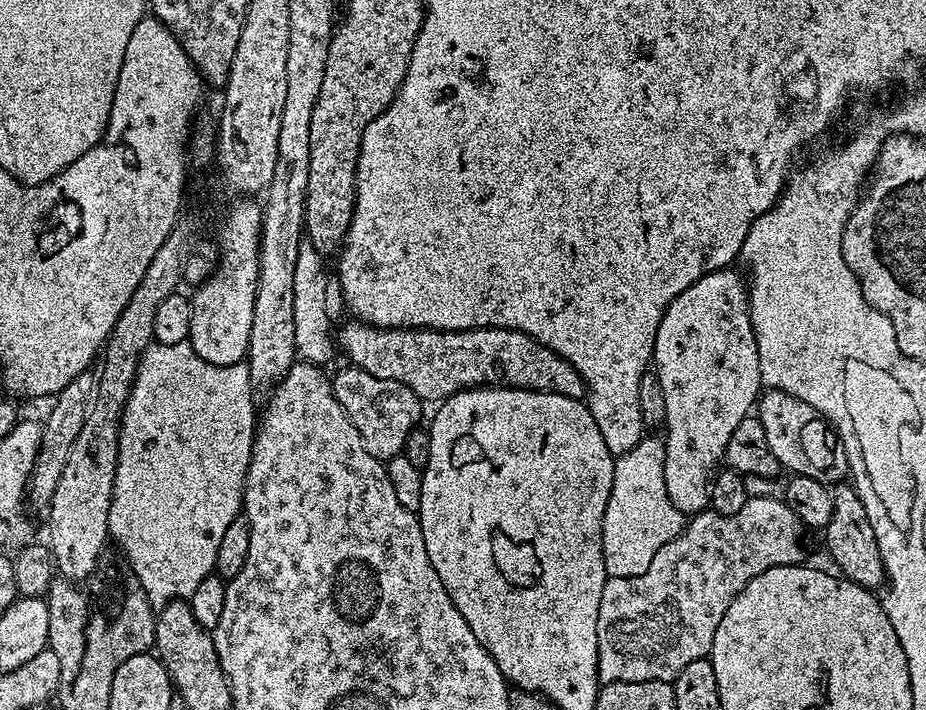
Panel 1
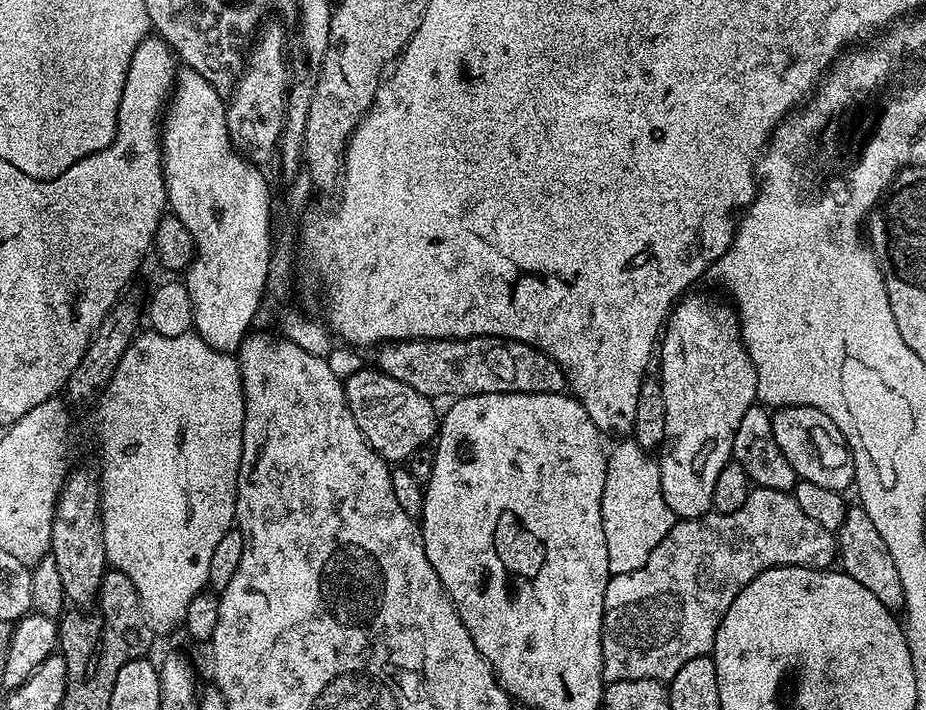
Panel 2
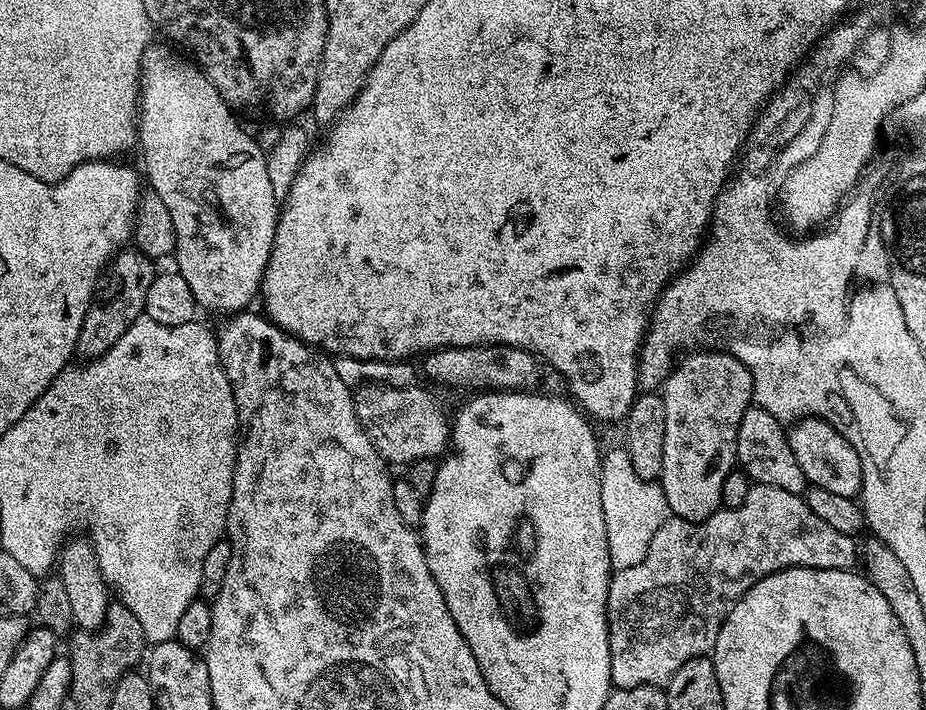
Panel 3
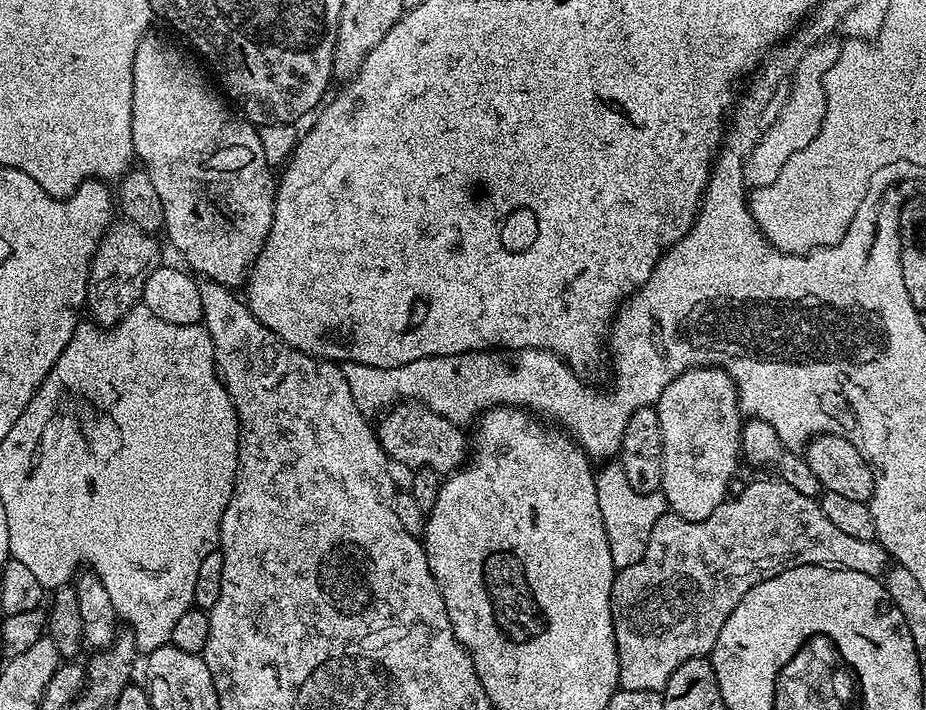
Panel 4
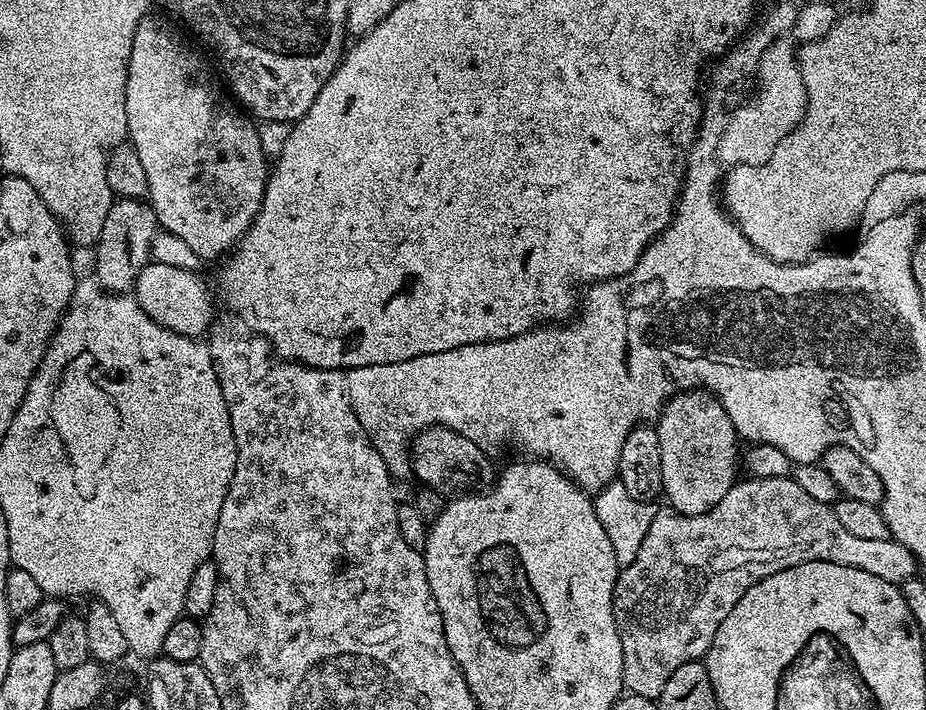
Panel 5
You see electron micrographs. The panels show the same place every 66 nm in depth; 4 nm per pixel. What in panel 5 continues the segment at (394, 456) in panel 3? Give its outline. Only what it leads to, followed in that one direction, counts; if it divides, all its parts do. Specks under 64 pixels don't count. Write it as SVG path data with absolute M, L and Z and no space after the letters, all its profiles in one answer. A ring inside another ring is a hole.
M439 426L427 428L411 441L411 448L410 464L421 480L419 483L433 488L440 496L452 498L461 490L487 490L494 483L494 471L488 461L489 453L452 429Z

